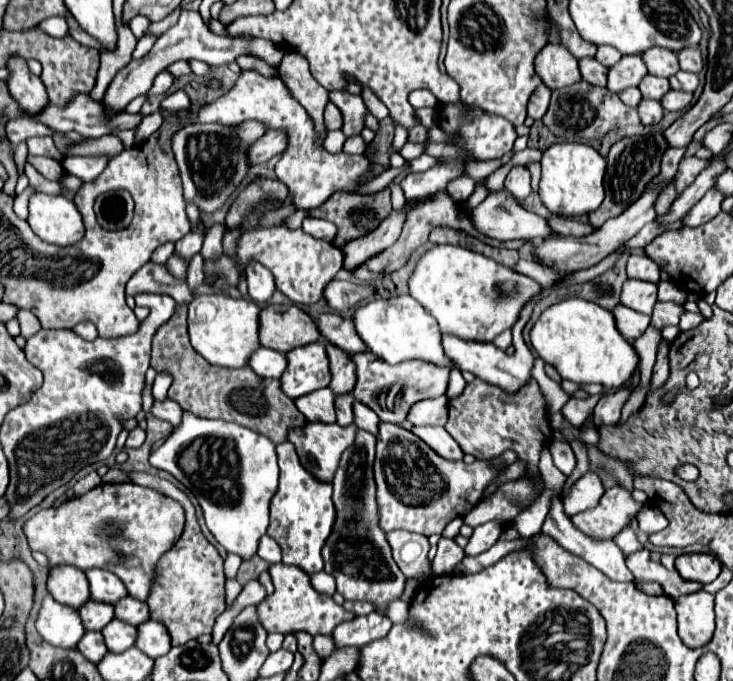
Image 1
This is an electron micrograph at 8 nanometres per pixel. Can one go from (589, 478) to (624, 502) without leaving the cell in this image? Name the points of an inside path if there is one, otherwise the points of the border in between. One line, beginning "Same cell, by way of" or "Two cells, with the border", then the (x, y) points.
Two cells, with the border (570, 517), (594, 508), (599, 503), (605, 490)

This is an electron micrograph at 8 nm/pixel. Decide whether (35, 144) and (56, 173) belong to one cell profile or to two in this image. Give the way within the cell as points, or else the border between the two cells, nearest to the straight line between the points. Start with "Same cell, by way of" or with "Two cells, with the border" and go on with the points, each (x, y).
Two cells, with the border (29, 155), (54, 158), (55, 160), (58, 160), (61, 163)

